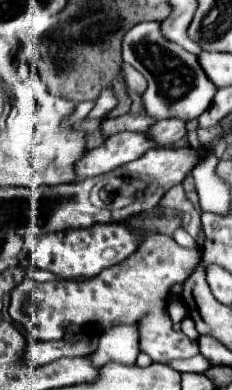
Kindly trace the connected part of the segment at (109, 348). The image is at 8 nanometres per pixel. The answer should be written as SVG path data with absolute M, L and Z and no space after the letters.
M129 324L103 332L97 352L87 354L85 358L89 358L91 364L97 368L107 364L109 360L133 364L137 354L139 354L139 328L135 324Z

